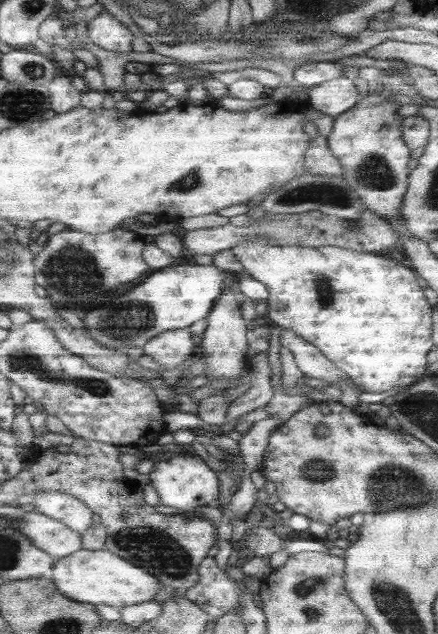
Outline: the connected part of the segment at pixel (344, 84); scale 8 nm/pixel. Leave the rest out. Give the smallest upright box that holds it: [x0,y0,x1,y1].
[308,76,362,119]

